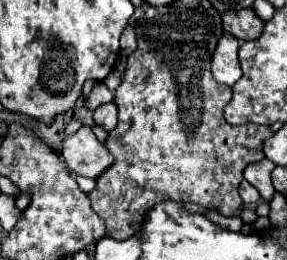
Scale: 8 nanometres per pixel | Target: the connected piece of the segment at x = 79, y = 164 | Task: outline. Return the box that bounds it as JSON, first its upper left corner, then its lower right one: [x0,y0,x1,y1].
[62,126,112,178]

